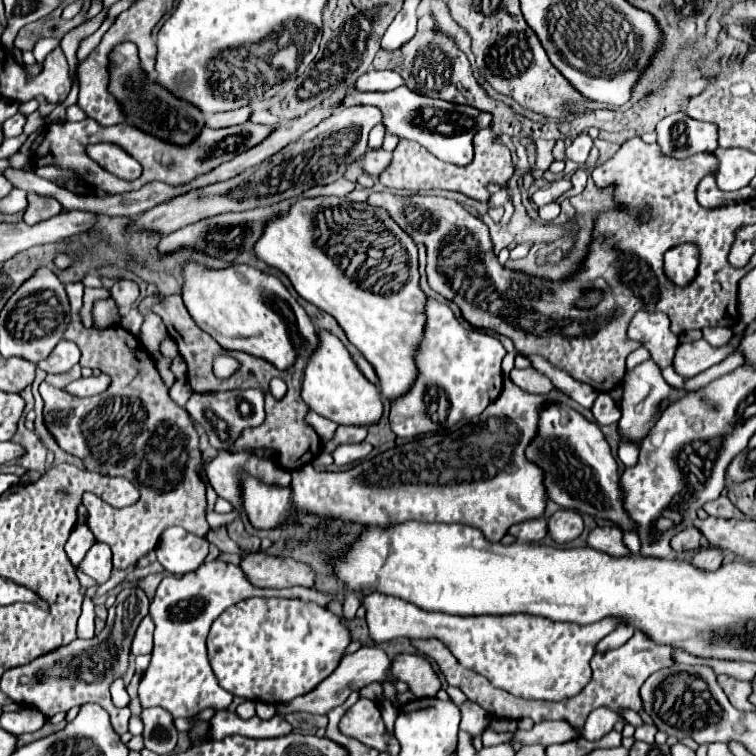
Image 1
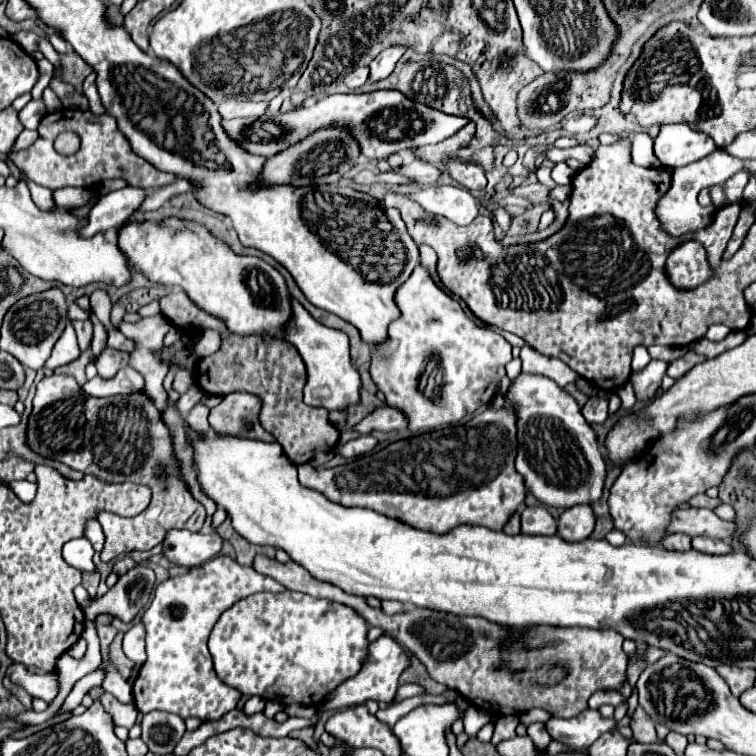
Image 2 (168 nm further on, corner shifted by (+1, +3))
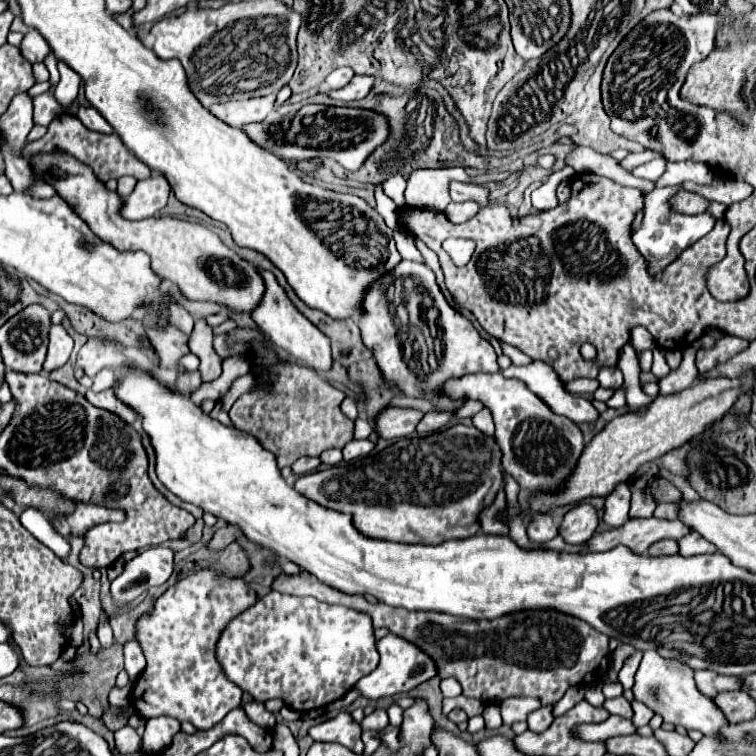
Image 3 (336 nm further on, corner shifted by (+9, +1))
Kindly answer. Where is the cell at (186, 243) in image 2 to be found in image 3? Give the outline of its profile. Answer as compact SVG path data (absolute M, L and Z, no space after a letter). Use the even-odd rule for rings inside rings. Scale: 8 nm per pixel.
M60 151L30 157L34 169L46 177L46 181L66 197L70 205L84 217L88 227L108 245L118 251L144 251L150 255L152 271L168 281L174 281L180 293L190 301L212 301L228 307L232 313L252 313L264 297L264 281L258 269L246 259L238 257L230 247L226 247L216 233L208 227L184 221L176 217L148 217L142 221L128 221L120 217L120 197L116 191L106 191L104 183L96 179L90 167L76 161L72 155Z

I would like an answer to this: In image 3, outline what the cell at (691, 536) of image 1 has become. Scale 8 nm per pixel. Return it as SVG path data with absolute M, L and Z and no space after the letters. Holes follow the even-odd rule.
M662 539L658 543L654 543L650 549L648 549L648 555L676 555L678 553L678 541L674 539Z

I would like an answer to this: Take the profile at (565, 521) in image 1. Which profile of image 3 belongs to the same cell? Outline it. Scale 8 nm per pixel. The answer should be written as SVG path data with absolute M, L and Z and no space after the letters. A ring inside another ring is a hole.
M578 503L564 515L560 523L560 535L564 537L566 543L578 545L594 535L596 525L598 525L596 509L588 503Z

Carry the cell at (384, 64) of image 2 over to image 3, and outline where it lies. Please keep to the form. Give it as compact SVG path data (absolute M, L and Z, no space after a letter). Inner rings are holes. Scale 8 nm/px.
M356 75L348 87L342 87L338 91L326 91L332 99L338 99L338 101L354 101L354 99L364 99L372 87L374 87L374 81L376 77L374 75Z

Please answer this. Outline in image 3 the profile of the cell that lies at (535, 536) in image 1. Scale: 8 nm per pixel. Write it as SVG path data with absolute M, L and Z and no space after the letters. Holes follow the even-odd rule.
M542 513L542 515L532 517L526 531L528 531L528 537L532 543L546 543L558 535L558 525L554 523L554 519L550 515Z

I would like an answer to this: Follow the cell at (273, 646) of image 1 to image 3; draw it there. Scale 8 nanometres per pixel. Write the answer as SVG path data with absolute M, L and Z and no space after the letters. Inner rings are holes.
M270 591L224 627L216 641L216 659L224 675L234 685L240 685L244 693L250 693L252 699L262 703L268 699L282 699L286 707L304 713L344 697L358 679L376 669L378 651L374 645L372 619L366 613L320 603L314 597L294 597Z

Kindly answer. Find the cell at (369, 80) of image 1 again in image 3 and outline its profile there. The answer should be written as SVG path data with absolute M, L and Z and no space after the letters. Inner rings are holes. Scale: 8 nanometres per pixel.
M338 67L326 77L326 85L328 85L328 89L340 89L340 87L348 85L352 77L354 77L354 71L350 67Z

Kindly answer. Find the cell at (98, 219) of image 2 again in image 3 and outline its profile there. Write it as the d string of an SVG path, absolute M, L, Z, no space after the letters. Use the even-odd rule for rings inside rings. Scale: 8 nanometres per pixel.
M160 175L138 181L134 191L122 199L120 215L126 219L146 219L158 215L168 201L170 185Z

